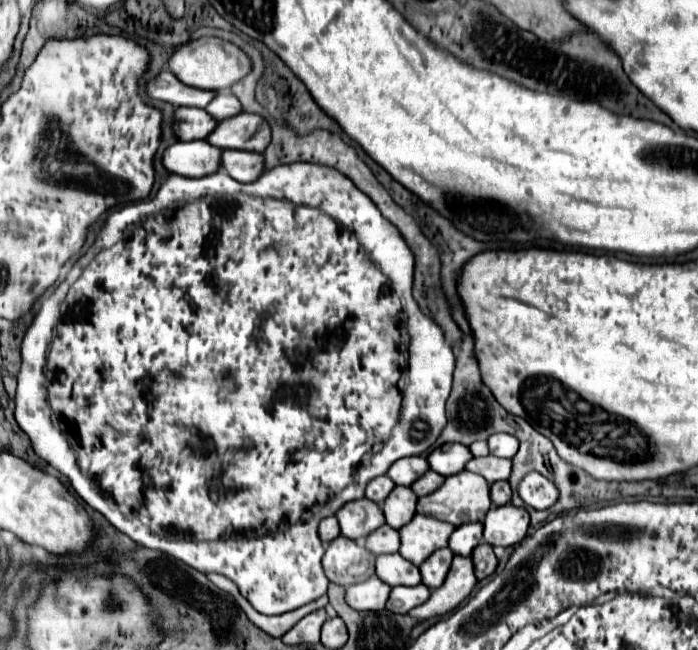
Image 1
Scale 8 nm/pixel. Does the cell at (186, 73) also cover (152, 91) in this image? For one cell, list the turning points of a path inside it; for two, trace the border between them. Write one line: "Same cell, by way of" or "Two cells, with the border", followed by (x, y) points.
Two cells, with the border (168, 70), (173, 75), (176, 75), (181, 83), (189, 87), (216, 92)

